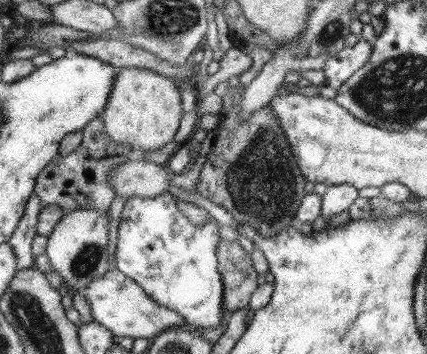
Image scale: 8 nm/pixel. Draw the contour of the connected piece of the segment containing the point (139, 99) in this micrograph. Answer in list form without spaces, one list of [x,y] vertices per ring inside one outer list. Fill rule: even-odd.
[[[142,67],[117,68],[113,87],[110,91],[106,106],[101,114],[108,136],[119,142],[120,146],[129,148],[138,155],[143,151],[159,150],[168,142],[174,140],[175,134],[180,126],[180,118],[185,110],[182,106],[181,92],[176,86],[176,81],[166,78],[157,72]]]

